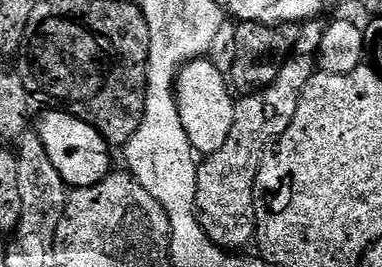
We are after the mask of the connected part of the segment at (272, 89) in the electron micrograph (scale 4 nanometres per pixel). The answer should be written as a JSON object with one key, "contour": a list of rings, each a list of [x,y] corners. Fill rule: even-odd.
{"contour":[[[322,18],[308,20],[301,25],[296,46],[276,76],[276,82],[259,92],[243,95],[235,103],[232,134],[228,136],[228,142],[199,163],[194,211],[198,213],[198,221],[206,231],[206,237],[217,248],[246,250],[255,239],[258,202],[254,187],[262,168],[262,159],[267,150],[281,138],[284,130],[292,126],[292,118],[296,118],[304,86],[308,86],[316,71],[318,47],[326,33],[326,26],[327,21]]]}

